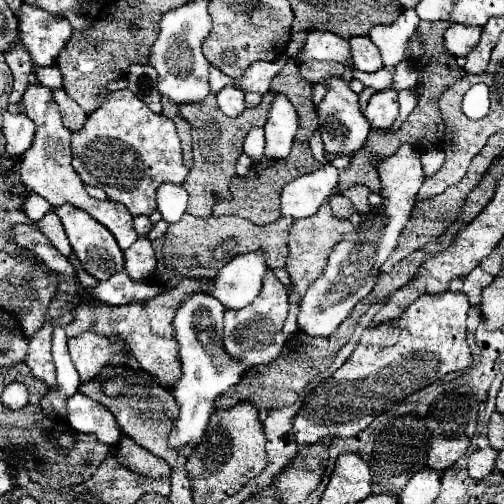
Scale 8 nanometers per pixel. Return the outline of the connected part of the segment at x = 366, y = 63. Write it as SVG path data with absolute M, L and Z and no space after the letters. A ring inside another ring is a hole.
M356 36L350 40L354 64L362 72L376 72L382 68L382 56L378 46L368 36Z

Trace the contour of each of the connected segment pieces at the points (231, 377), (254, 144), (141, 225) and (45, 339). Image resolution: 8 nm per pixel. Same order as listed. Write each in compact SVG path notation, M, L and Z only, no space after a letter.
M192 296L188 298L174 320L176 340L180 346L182 358L182 378L172 390L180 406L180 416L174 422L172 432L168 434L168 446L174 450L194 448L200 444L208 418L212 414L212 402L216 396L226 392L230 386L238 384L244 376L246 366L240 360L228 356L222 344L222 316L224 306L214 296Z
M253 127L244 140L244 154L248 154L254 162L258 162L264 156L264 146L266 142L263 128Z
M138 216L138 218L134 218L134 230L136 230L136 234L138 236L146 236L150 230L152 230L152 220L148 218L148 216Z
M46 322L40 332L36 332L28 342L28 354L24 358L26 366L30 368L32 376L42 380L48 388L56 386L56 372L54 372L54 360L50 352L50 340L52 340L52 324Z

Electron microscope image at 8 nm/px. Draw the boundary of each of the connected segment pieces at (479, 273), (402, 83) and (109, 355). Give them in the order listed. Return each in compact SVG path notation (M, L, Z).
M474 268L474 270L464 278L464 288L462 288L462 292L468 296L468 300L470 300L472 306L478 306L482 290L484 290L492 280L494 280L494 276L488 274L488 272L484 272L482 268Z
M402 62L394 68L394 78L392 78L392 84L390 88L392 90L404 90L404 88L414 88L418 82L418 74L416 70L410 66L410 62Z
M84 332L76 338L70 338L68 348L82 382L98 376L102 368L108 368L108 364L130 360L124 348L120 348L120 340L104 340L94 332Z

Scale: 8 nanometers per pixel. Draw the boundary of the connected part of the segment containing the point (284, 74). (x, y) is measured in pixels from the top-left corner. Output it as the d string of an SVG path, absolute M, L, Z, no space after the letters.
M288 60L286 66L280 70L280 74L272 80L270 84L270 92L282 92L288 96L288 100L296 106L298 116L300 116L300 128L296 136L312 136L316 130L316 112L312 106L312 86L304 84L304 80L300 80L298 74L298 66L296 62Z

